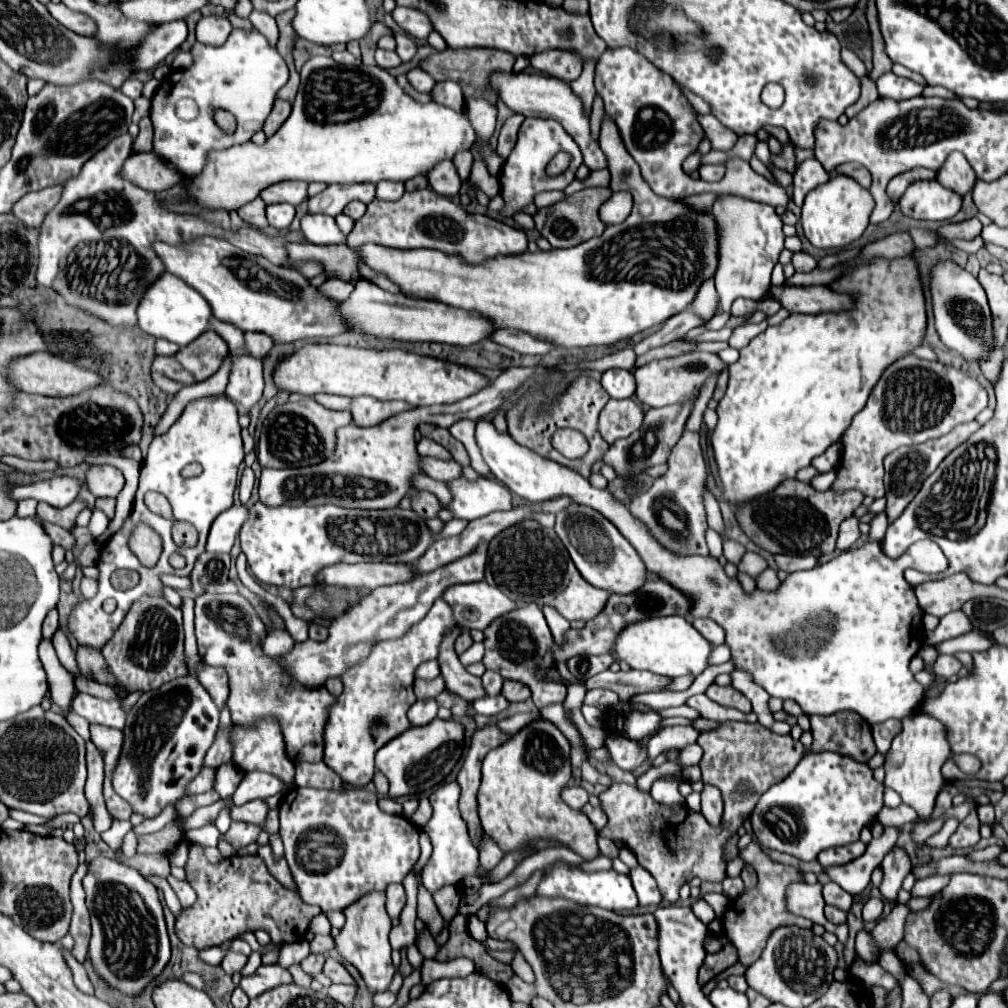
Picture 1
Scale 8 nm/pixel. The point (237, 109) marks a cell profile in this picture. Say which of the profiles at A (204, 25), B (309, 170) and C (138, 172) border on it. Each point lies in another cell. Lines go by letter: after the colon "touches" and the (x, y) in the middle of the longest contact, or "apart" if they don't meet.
A: touches (216, 45)
B: touches (217, 150)
C: touches (168, 163)

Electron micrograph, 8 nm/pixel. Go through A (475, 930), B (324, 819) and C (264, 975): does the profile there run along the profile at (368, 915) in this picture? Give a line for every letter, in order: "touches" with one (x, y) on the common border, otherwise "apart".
A: apart
B: touches (362, 897)
C: apart

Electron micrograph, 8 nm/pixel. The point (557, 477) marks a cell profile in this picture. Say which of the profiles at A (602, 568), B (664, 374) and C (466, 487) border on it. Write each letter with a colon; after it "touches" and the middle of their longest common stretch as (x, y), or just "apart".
A: touches (616, 528)
B: apart
C: touches (502, 484)

